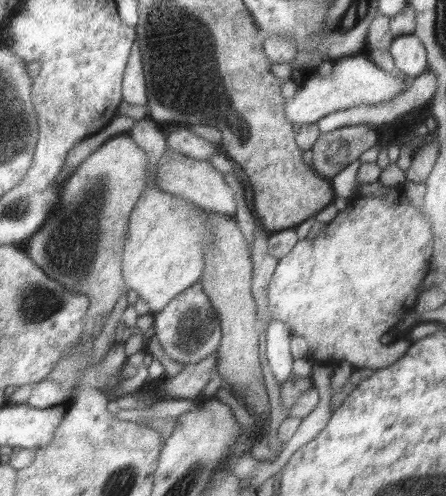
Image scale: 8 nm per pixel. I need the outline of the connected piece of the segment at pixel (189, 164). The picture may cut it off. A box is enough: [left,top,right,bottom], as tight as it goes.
[155,151,237,217]

